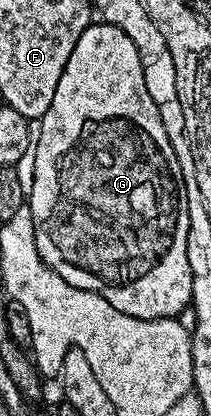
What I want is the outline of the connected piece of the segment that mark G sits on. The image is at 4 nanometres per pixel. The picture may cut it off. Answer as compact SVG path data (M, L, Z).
M106 23L91 24L83 32L81 39L77 39L77 47L73 47L73 55L69 55L65 71L61 71L53 103L49 103L49 111L45 111L45 115L38 120L41 123L41 139L37 143L37 163L33 166L33 191L29 194L29 208L33 215L33 235L41 259L53 272L61 275L65 283L84 289L86 293L101 295L101 299L113 303L113 307L117 307L117 311L125 315L133 315L146 321L162 317L178 318L179 312L190 306L193 291L193 275L190 274L186 254L186 236L190 227L186 187L183 186L177 155L173 155L173 143L169 143L169 135L165 135L165 127L161 123L161 114L157 112L157 103L153 103L148 89L145 88L141 59L129 35Z

